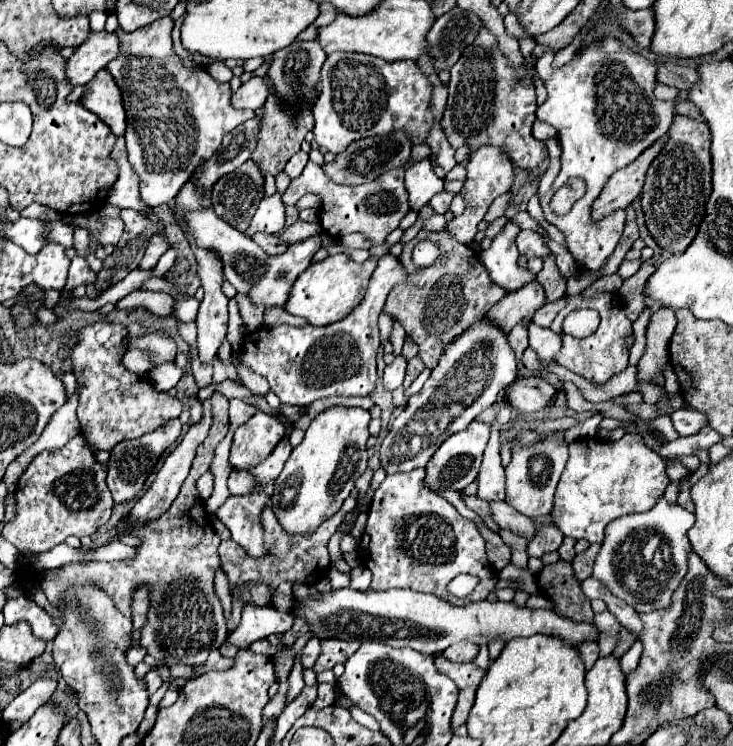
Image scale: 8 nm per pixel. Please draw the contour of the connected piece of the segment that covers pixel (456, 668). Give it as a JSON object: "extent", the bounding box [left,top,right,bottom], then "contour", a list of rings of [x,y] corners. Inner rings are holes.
{"extent":[434,656,486,730],"contour":[[[436,656],[434,664],[440,672],[444,672],[446,676],[450,676],[458,688],[460,688],[460,696],[458,696],[458,704],[456,704],[456,712],[452,716],[452,730],[456,730],[458,726],[462,726],[470,714],[470,708],[474,704],[474,692],[482,680],[482,676],[486,674],[486,670],[476,668],[474,664],[460,664],[460,662],[450,662],[444,656]]]}

